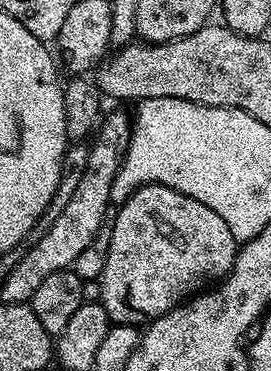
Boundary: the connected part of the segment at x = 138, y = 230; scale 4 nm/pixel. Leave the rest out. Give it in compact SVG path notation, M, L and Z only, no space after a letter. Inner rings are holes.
M147 183L139 187L126 202L115 208L111 224L110 253L106 253L106 269L102 269L98 280L98 301L113 324L151 323L209 285L223 280L236 260L238 244L230 233L230 225L226 225L214 209L206 209L202 201L194 201L194 197L186 197L186 193L178 193L166 185Z

